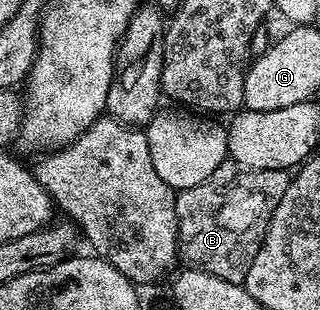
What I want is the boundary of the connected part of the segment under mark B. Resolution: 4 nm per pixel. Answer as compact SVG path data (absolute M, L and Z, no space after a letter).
M224 162L205 181L180 189L174 202L180 259L190 268L241 284L263 242L275 206L287 194L290 179L284 168L259 170Z

